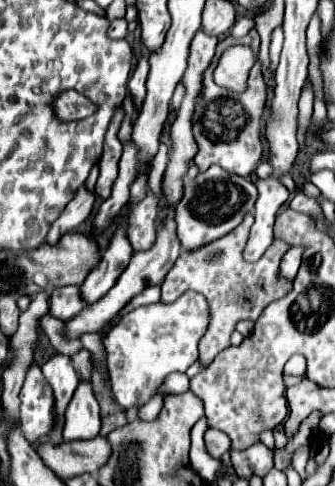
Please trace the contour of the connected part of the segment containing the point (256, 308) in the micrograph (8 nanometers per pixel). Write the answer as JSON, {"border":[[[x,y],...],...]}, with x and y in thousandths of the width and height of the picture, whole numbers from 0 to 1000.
{"border":[[[740,438],[728,455],[663,492],[573,521],[543,516],[484,582],[484,623],[519,623],[549,599],[585,599],[615,611],[627,636],[627,669],[597,702],[597,743],[609,751],[687,710],[687,689],[710,660],[764,660],[800,623],[848,611],[872,595],[872,582],[842,578],[830,566],[836,533],[866,512],[845,496],[818,490],[782,533],[764,541],[734,541],[722,533],[722,516],[740,496],[740,475],[752,459],[758,447]]]}

